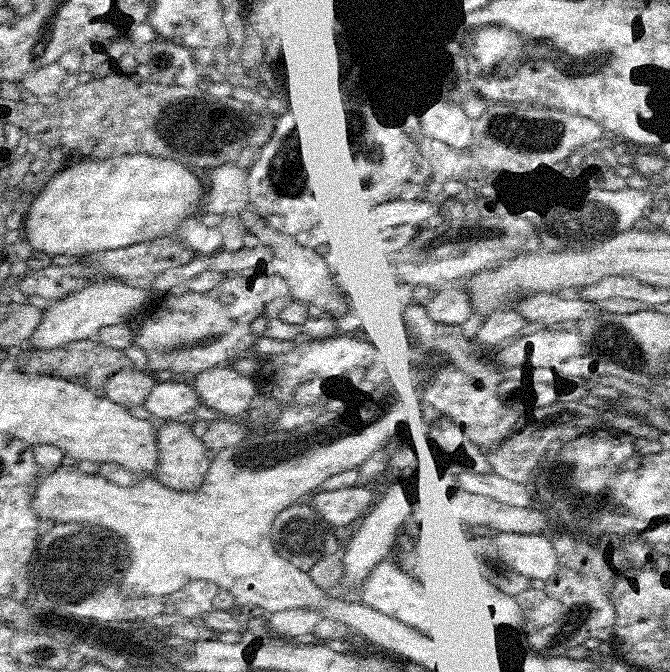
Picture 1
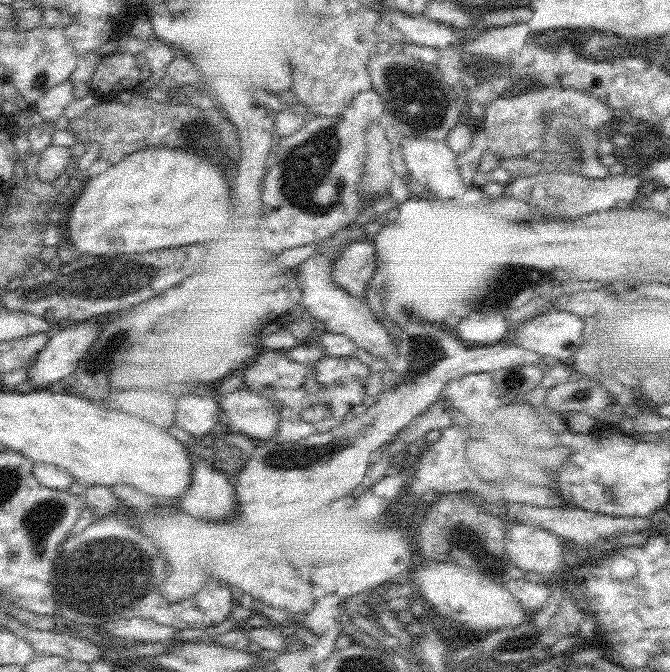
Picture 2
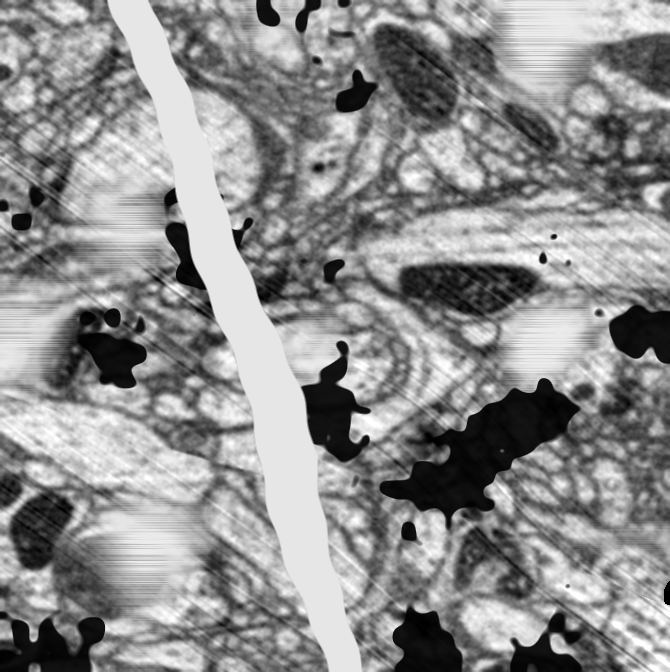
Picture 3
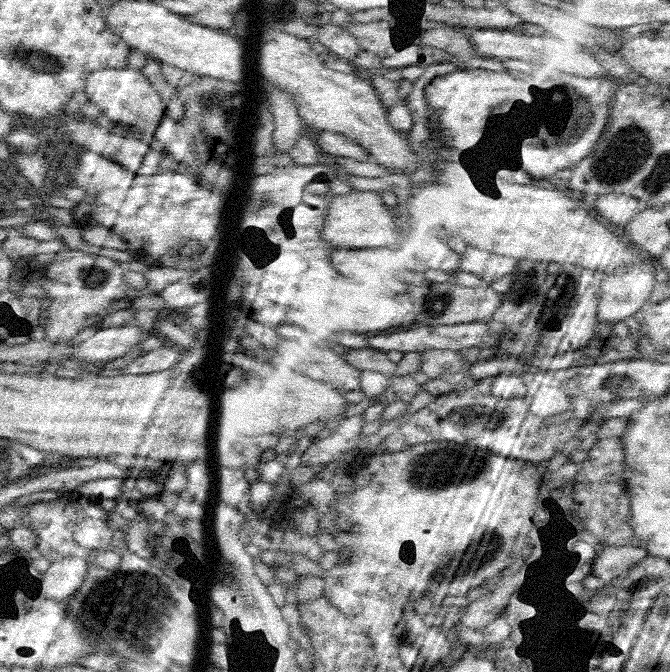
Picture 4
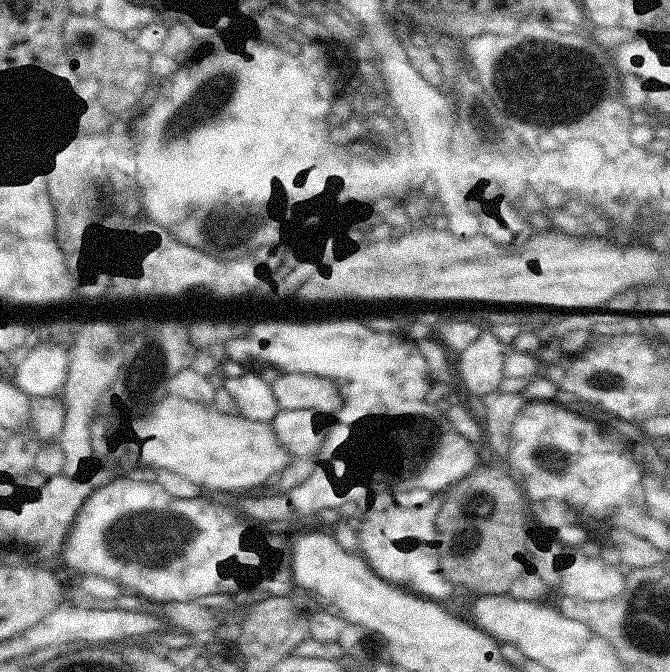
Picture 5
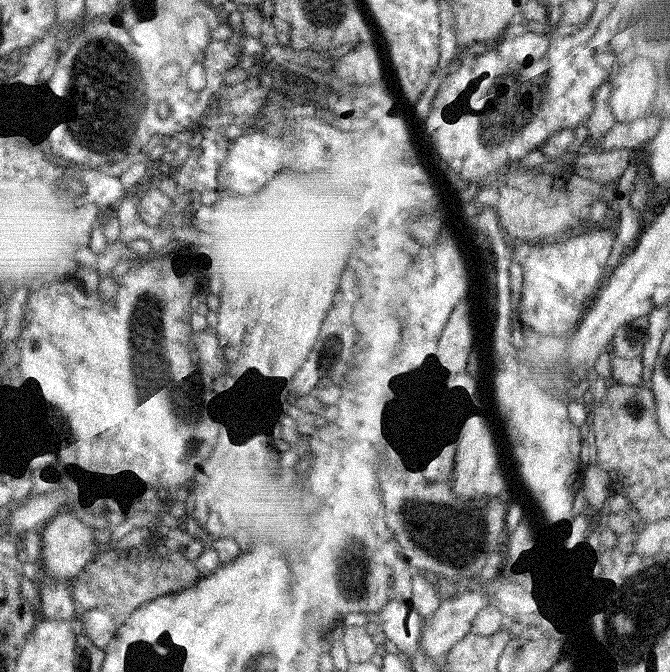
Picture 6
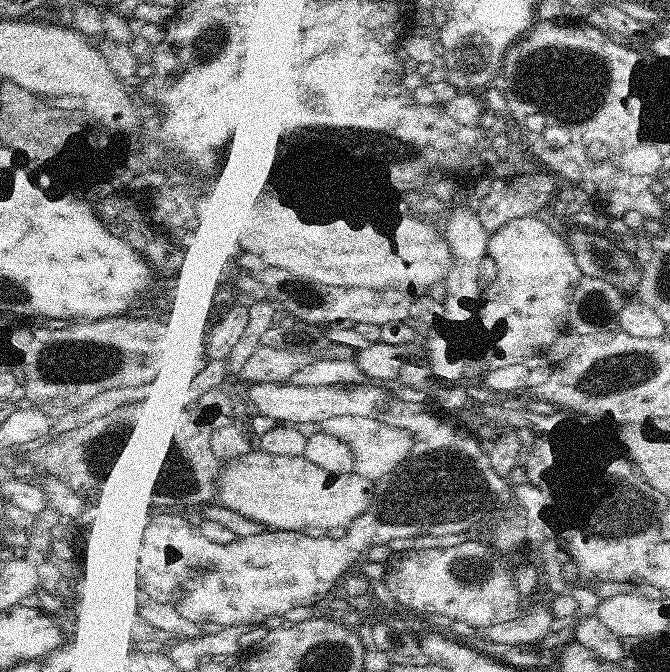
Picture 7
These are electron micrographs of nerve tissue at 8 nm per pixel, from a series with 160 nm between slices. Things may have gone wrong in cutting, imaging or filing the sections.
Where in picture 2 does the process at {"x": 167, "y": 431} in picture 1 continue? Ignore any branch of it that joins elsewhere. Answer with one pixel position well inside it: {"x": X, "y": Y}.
{"x": 210, "y": 497}

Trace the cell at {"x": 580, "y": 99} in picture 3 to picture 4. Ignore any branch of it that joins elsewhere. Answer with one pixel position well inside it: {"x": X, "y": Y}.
{"x": 61, "y": 579}

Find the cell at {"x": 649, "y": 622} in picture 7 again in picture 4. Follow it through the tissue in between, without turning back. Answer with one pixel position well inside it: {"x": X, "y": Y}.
{"x": 127, "y": 99}

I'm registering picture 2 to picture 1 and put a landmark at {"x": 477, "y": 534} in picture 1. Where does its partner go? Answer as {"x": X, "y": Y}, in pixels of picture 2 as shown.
{"x": 465, "y": 522}

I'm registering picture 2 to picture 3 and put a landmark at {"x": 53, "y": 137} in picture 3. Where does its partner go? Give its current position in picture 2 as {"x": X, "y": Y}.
{"x": 85, "y": 154}

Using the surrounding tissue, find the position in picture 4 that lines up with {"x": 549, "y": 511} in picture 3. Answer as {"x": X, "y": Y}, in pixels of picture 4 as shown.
{"x": 134, "y": 155}

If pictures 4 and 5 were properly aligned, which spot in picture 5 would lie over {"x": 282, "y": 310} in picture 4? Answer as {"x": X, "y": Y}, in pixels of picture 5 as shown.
{"x": 365, "y": 336}

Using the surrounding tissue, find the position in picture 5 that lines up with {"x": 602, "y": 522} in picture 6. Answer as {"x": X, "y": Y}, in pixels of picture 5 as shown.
{"x": 184, "y": 629}

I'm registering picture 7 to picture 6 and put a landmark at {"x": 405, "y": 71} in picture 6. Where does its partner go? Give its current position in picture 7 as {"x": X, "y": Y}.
{"x": 615, "y": 400}

